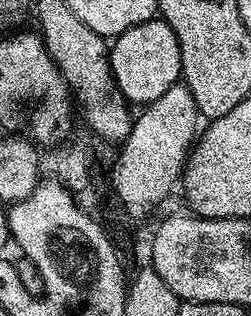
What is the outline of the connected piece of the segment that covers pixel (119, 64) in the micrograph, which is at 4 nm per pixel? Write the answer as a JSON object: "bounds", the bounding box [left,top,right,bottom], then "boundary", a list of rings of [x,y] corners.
{"bounds":[110,17,182,104],"boundary":[[[161,17],[150,18],[144,24],[136,24],[113,39],[110,46],[110,67],[124,98],[130,104],[149,104],[160,100],[168,88],[175,86],[182,77],[180,44],[176,32]]]}

